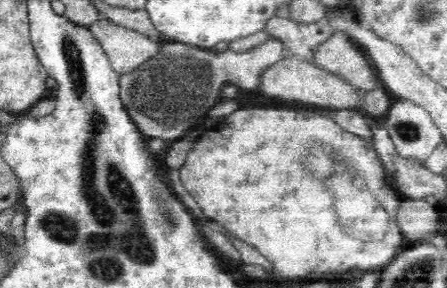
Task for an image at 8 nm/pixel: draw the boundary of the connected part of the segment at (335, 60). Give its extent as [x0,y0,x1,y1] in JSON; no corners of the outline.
[310,32,380,93]

